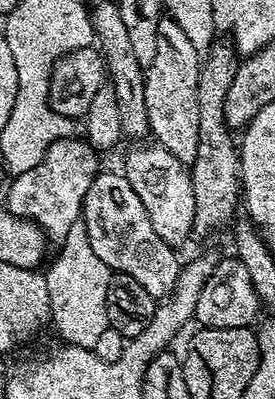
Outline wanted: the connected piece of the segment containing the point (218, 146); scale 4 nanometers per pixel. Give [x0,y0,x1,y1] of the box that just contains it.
[190,42,241,235]

